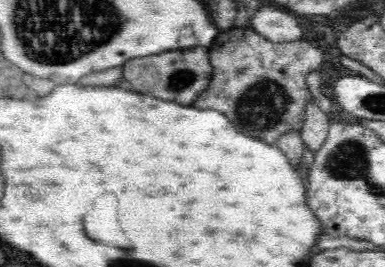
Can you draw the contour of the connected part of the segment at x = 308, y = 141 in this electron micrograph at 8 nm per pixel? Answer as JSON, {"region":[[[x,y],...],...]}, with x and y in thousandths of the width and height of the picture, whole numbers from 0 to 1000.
{"region":[[[810,378],[795,393],[790,464],[779,483],[782,517],[787,521],[792,551],[805,566],[826,566],[855,494],[857,442],[831,412],[826,393]]]}

